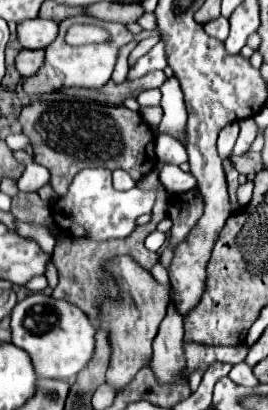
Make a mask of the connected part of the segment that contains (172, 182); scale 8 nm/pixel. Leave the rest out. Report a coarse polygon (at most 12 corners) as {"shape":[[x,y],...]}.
{"shape":[[165,166],[159,174],[169,194],[197,186],[191,172]]}

